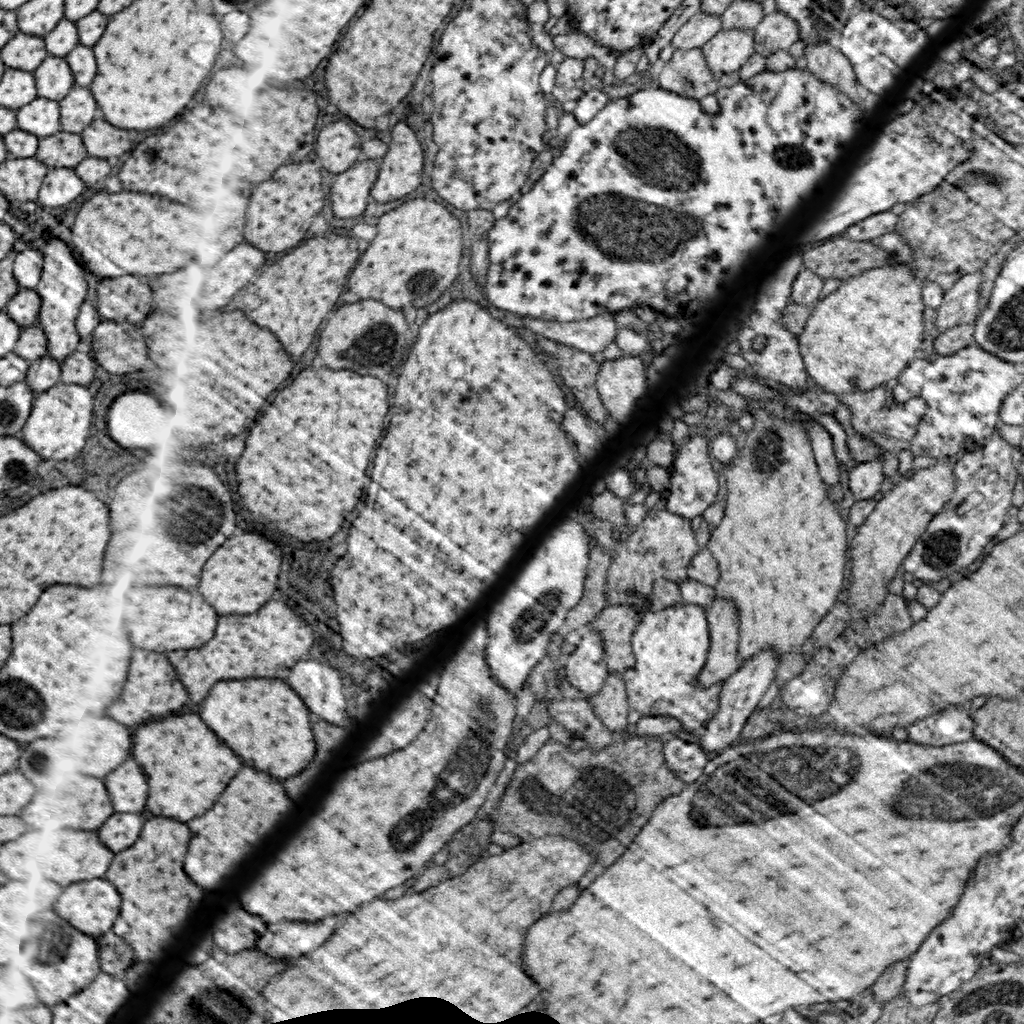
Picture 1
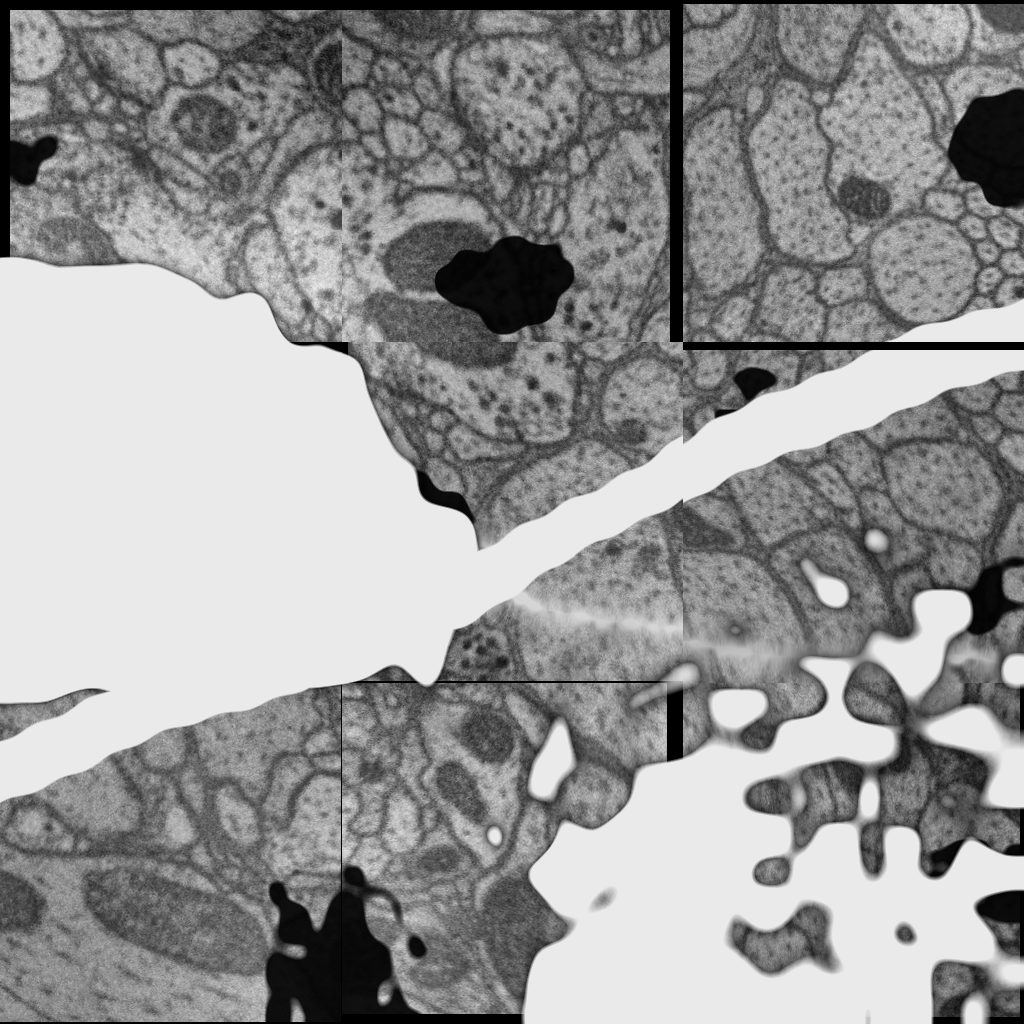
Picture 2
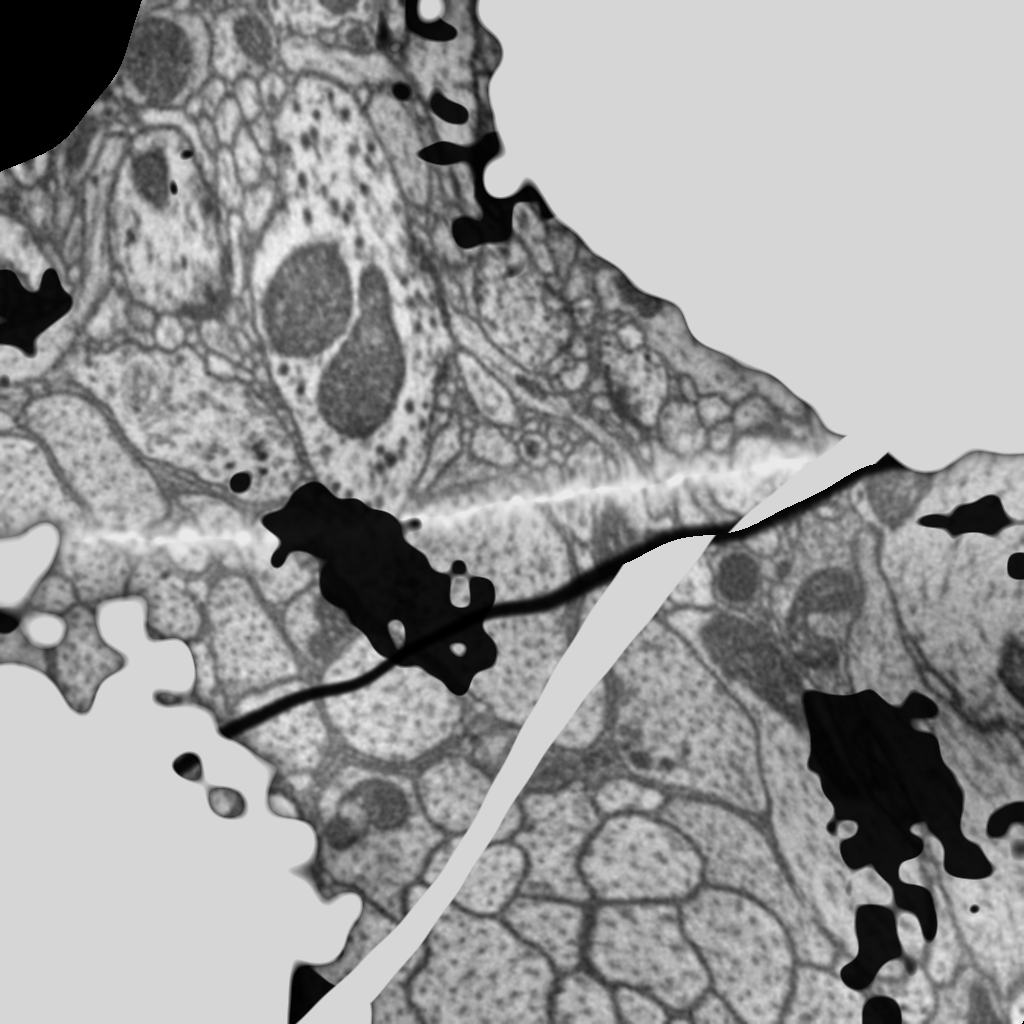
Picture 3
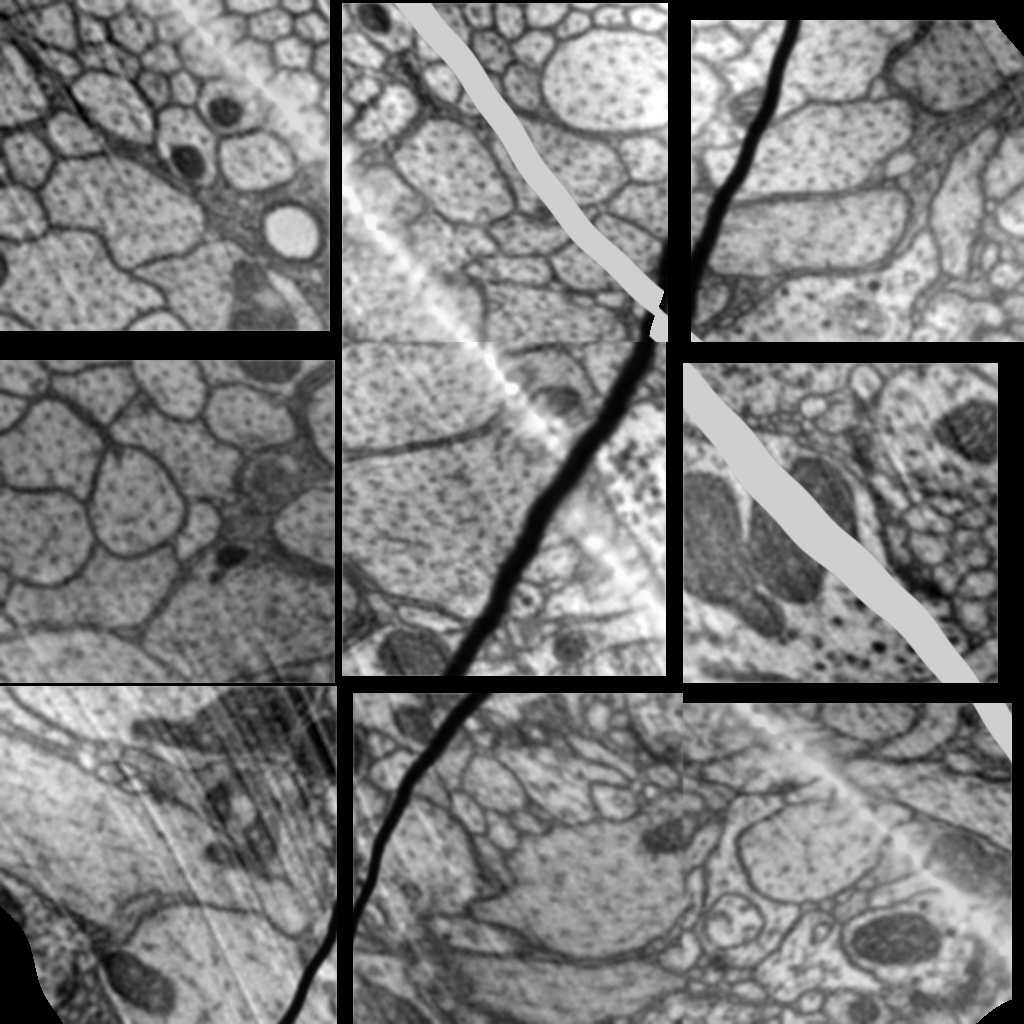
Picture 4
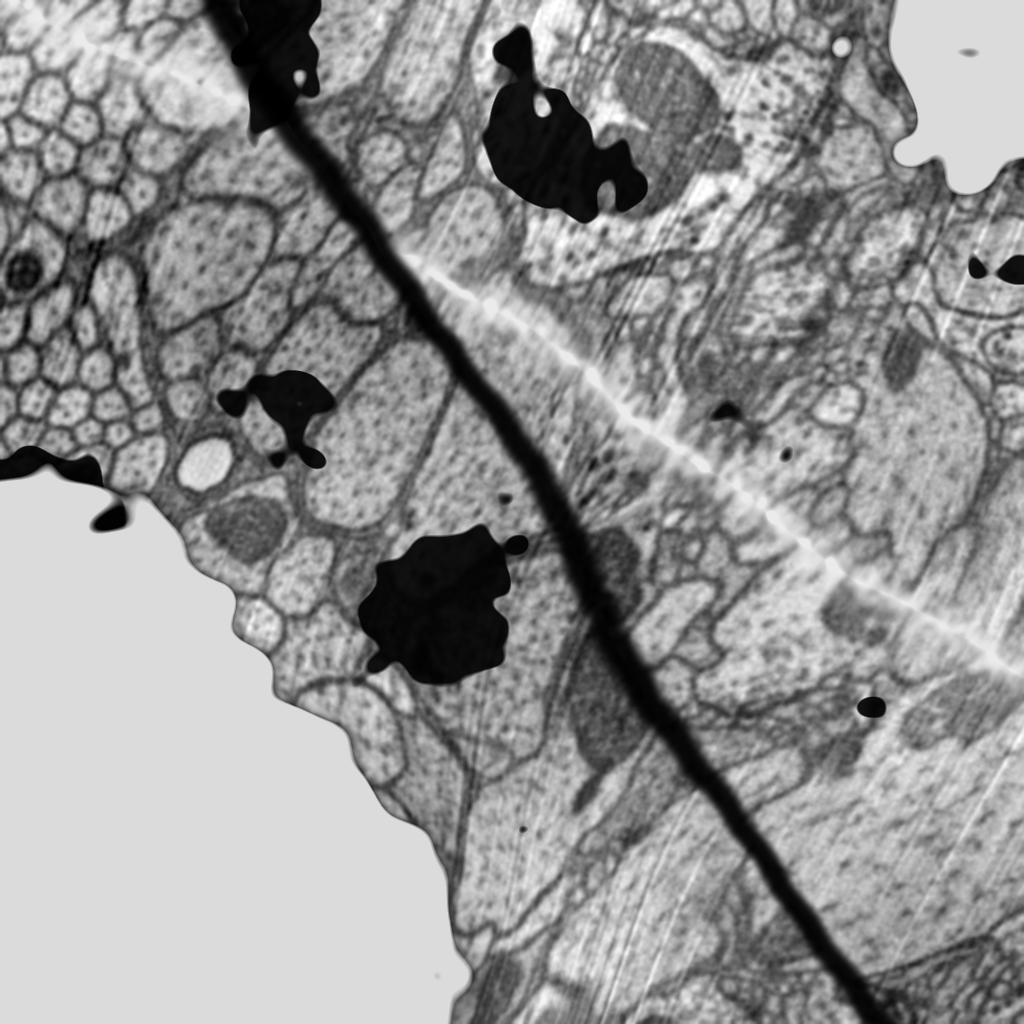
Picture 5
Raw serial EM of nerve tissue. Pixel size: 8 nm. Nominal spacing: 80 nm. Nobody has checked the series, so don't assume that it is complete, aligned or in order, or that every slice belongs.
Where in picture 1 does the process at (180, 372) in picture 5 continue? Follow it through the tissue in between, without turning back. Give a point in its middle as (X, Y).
(125, 300)

